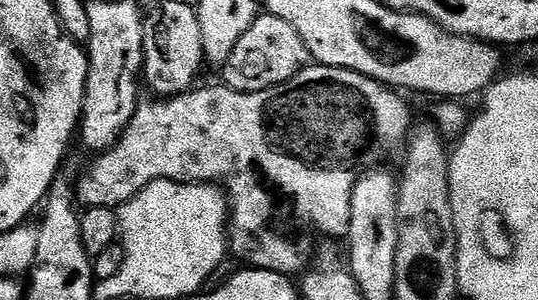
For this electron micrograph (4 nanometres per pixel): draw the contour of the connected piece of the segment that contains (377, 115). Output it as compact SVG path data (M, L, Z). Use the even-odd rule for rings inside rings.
M314 63L311 64L309 67L302 69L292 79L288 79L288 83L280 83L276 87L268 87L264 91L256 91L255 93L241 93L240 91L236 91L235 89L229 89L227 85L215 83L215 85L206 85L203 87L203 89L201 89L201 87L195 87L191 89L190 92L181 93L180 95L176 95L175 97L167 97L165 99L150 99L154 101L143 100L141 104L139 104L138 110L132 115L132 119L128 123L128 127L125 131L123 131L121 137L118 138L117 143L113 145L111 149L106 150L105 153L97 154L97 156L93 158L94 162L92 162L91 165L88 166L87 169L79 175L78 181L76 177L77 204L82 207L108 207L109 209L117 210L118 206L123 205L124 203L128 203L140 191L144 191L144 187L148 187L148 183L152 183L153 181L179 181L180 183L184 183L185 185L196 185L199 183L223 183L222 181L226 181L226 185L224 184L224 192L228 198L228 249L229 252L232 254L232 257L235 257L235 259L238 261L242 261L238 263L241 263L243 266L249 267L251 269L276 271L277 273L285 273L287 275L295 275L294 273L298 272L298 274L301 274L303 270L307 268L306 257L304 254L302 254L301 247L298 246L296 242L289 241L289 239L286 238L280 230L274 228L276 228L277 225L285 219L286 213L291 213L291 215L294 216L295 219L298 221L311 221L311 223L314 224L315 231L318 233L323 233L323 235L326 237L338 237L338 239L345 238L348 227L350 226L350 204L352 203L352 191L354 190L359 177L361 177L363 173L367 172L367 170L369 170L375 163L381 162L378 160L380 160L381 157L385 155L385 153L392 152L393 149L397 147L397 145L399 148L400 143L405 142L412 128L412 120L410 121L410 109L408 106L406 106L405 99L402 97L397 97L397 95L402 96L395 92L393 88L383 85L380 81L374 81L371 77L365 77L362 73L357 73L356 71L352 71L351 69L328 67L327 65Z

